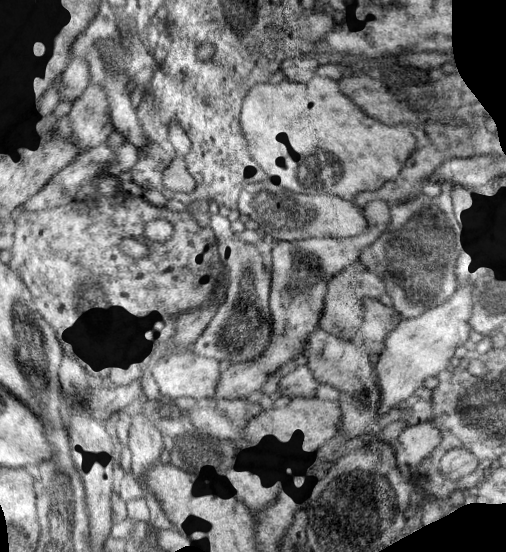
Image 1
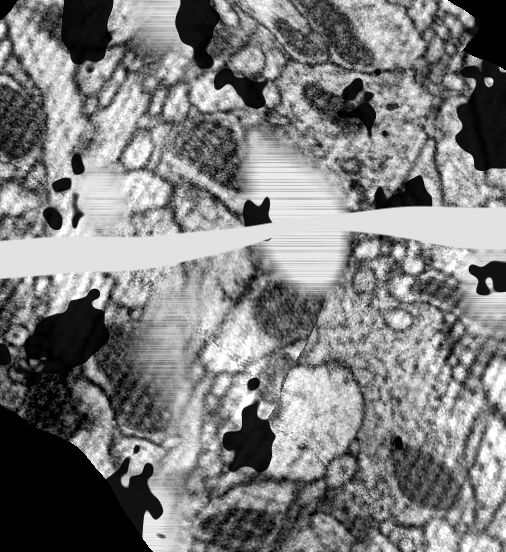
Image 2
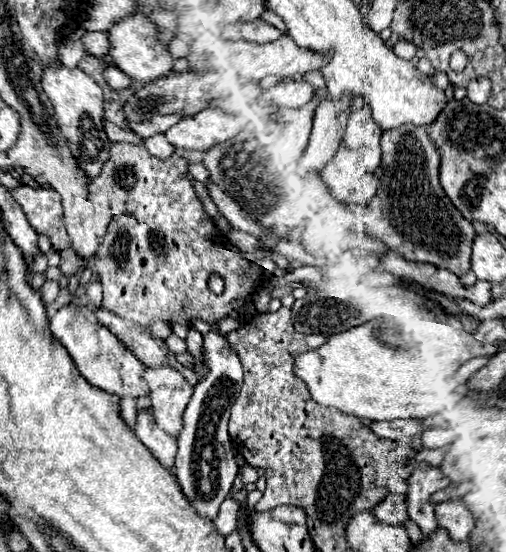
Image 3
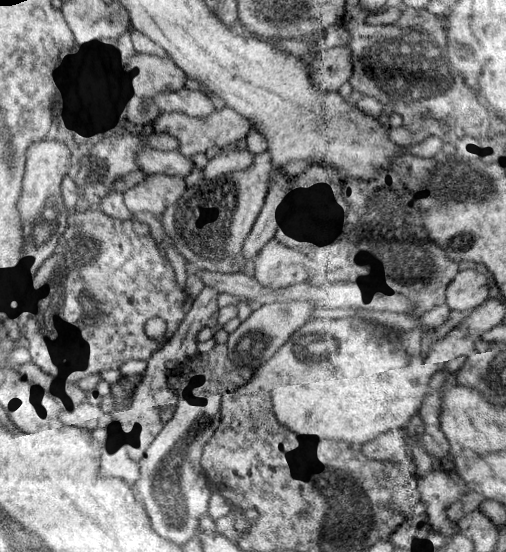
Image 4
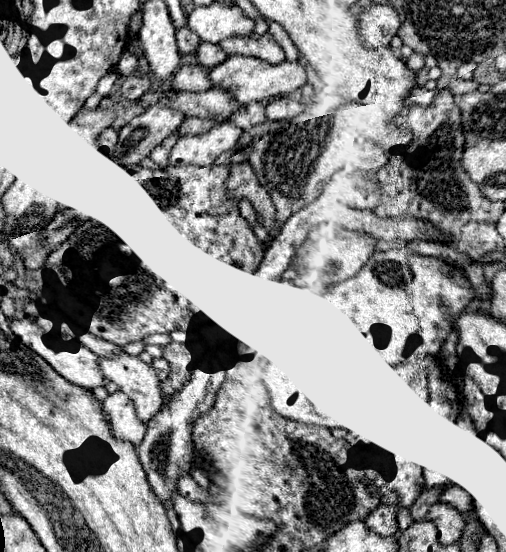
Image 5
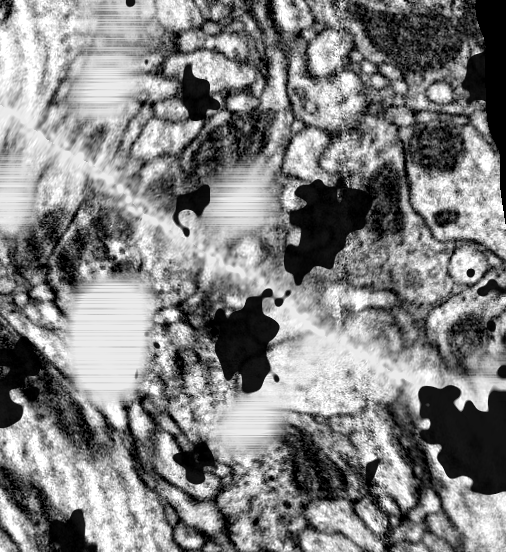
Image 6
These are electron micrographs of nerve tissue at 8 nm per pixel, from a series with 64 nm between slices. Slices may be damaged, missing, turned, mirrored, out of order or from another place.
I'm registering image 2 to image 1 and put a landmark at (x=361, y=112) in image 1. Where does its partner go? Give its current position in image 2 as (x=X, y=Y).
(x=268, y=477)

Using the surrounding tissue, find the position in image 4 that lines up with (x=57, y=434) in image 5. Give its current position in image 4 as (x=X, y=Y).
(x=43, y=479)

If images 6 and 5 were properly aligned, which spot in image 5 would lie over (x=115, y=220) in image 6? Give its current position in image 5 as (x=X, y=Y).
(x=166, y=199)

